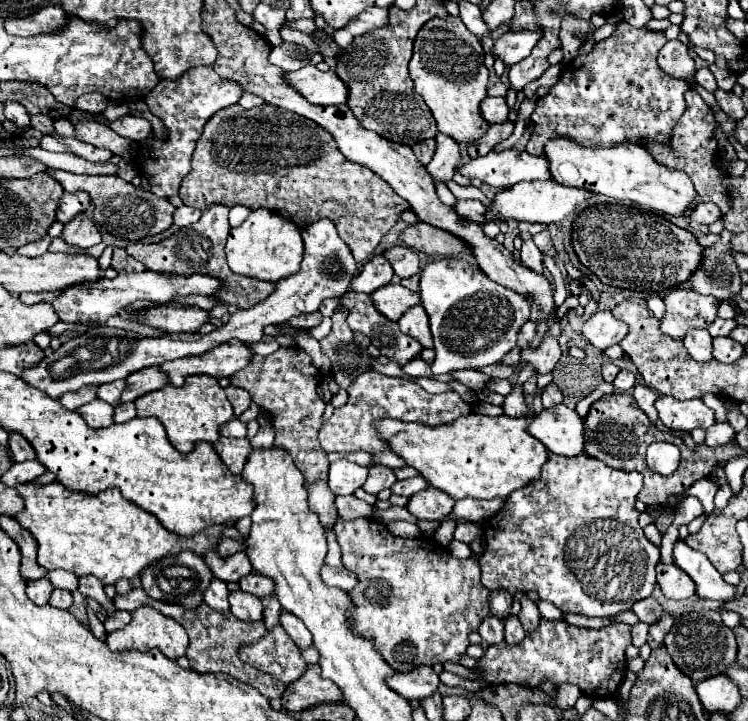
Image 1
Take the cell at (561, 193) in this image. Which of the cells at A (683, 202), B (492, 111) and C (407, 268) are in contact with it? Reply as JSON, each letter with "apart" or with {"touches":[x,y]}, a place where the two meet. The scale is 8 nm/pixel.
{"A":{"touches":[571,185]},"B":"apart","C":"apart"}

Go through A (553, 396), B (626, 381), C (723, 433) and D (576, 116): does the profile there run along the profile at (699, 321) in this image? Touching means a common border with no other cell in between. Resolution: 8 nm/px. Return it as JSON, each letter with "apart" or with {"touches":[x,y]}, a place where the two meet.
{"A":"apart","B":"apart","C":"apart","D":"apart"}

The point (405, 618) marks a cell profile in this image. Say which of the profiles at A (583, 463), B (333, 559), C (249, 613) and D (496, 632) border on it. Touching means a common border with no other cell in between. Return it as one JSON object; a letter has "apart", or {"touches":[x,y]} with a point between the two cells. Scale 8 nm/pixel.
{"A":{"touches":[480,576]},"B":{"touches":[342,562]},"C":"apart","D":{"touches":[482,621]}}

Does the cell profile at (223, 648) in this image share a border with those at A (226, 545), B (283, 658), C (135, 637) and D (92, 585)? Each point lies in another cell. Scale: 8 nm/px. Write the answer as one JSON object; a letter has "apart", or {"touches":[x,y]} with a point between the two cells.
{"A":"apart","B":{"touches":[256,667]},"C":{"touches":[172,619]},"D":{"touches":[114,605]}}

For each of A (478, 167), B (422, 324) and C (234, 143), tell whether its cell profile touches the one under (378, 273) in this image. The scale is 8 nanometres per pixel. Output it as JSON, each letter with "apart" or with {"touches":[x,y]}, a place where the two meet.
{"A":"apart","B":"apart","C":{"touches":[367,259]}}

